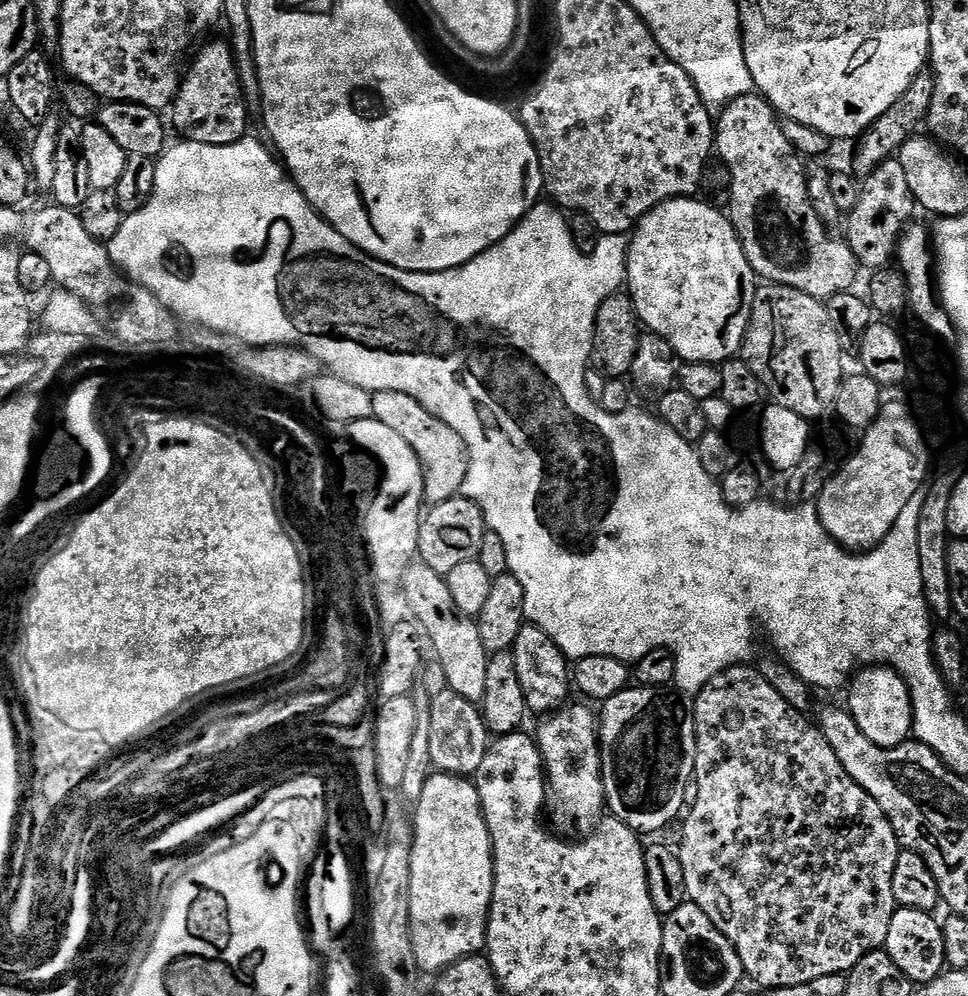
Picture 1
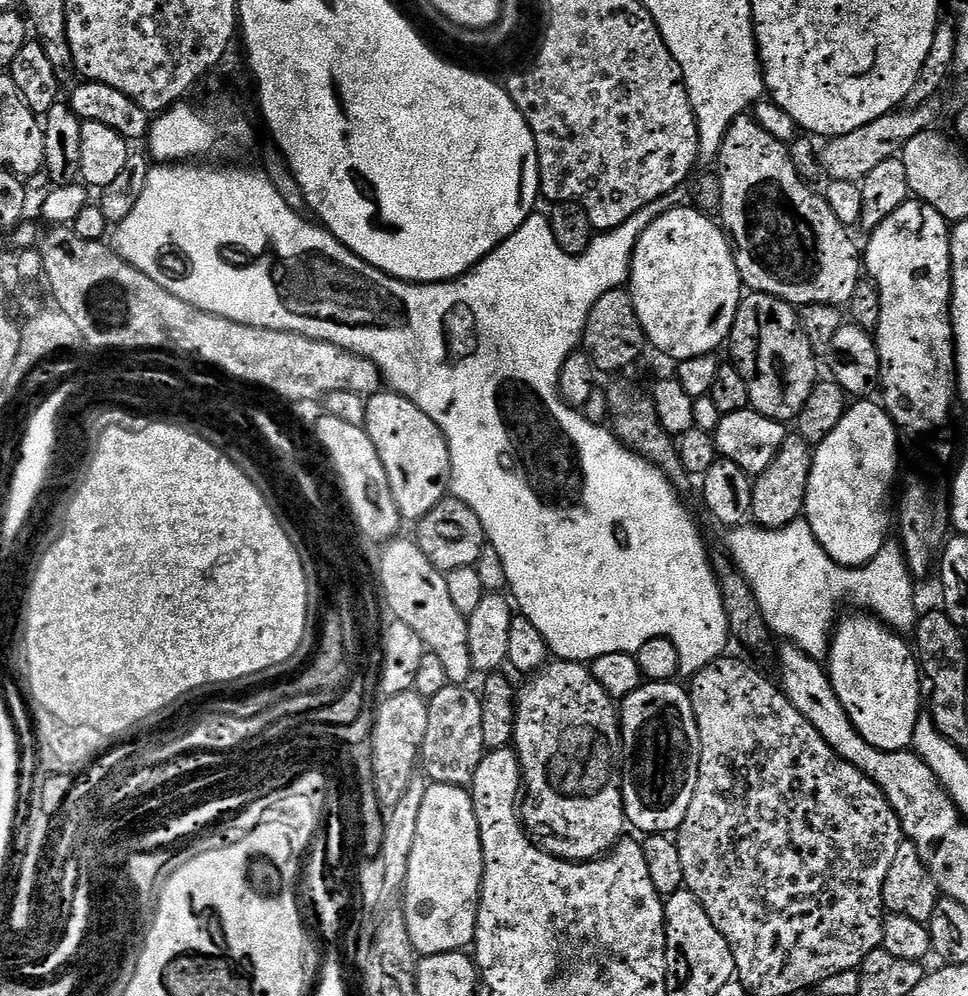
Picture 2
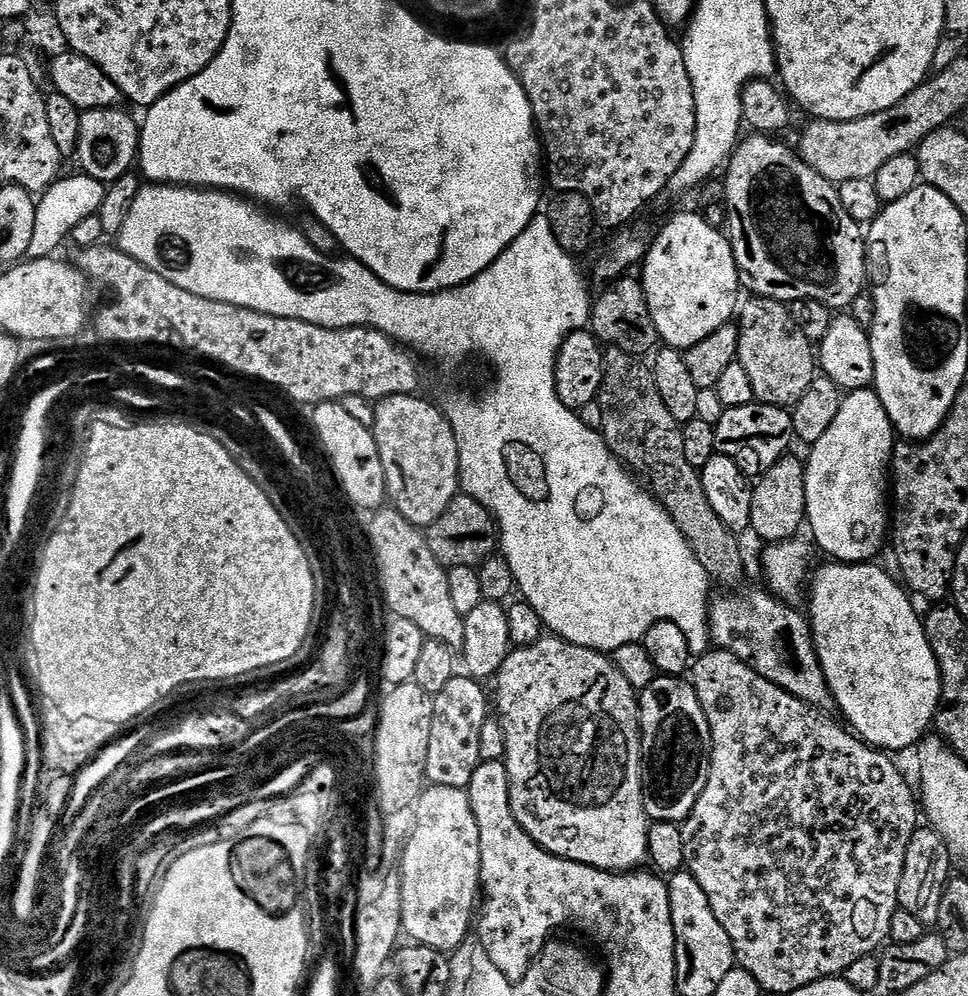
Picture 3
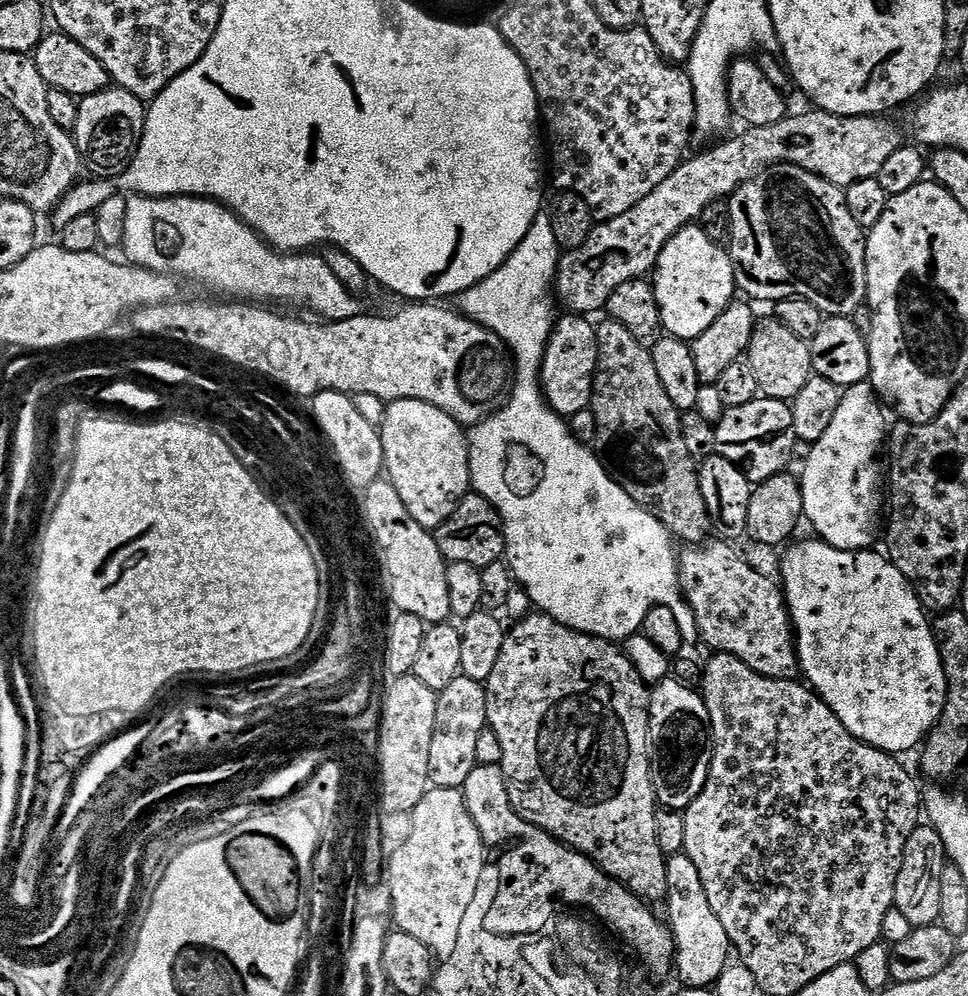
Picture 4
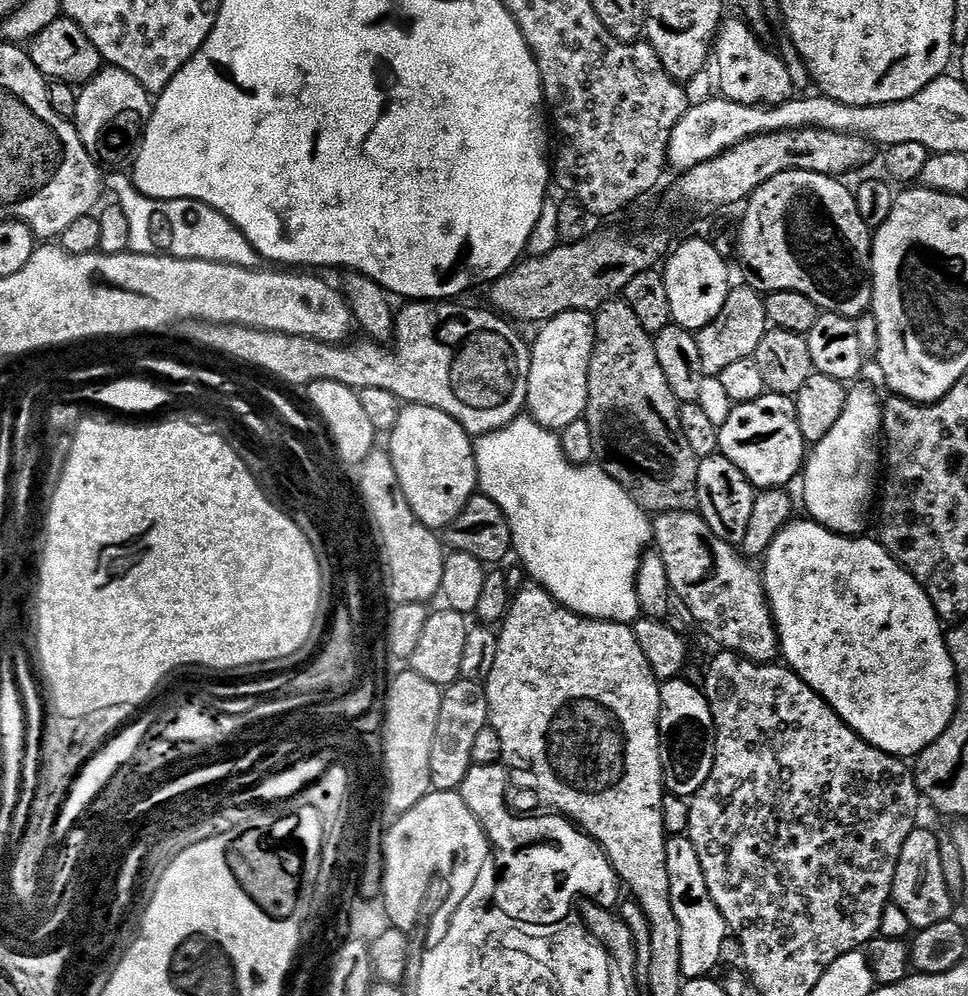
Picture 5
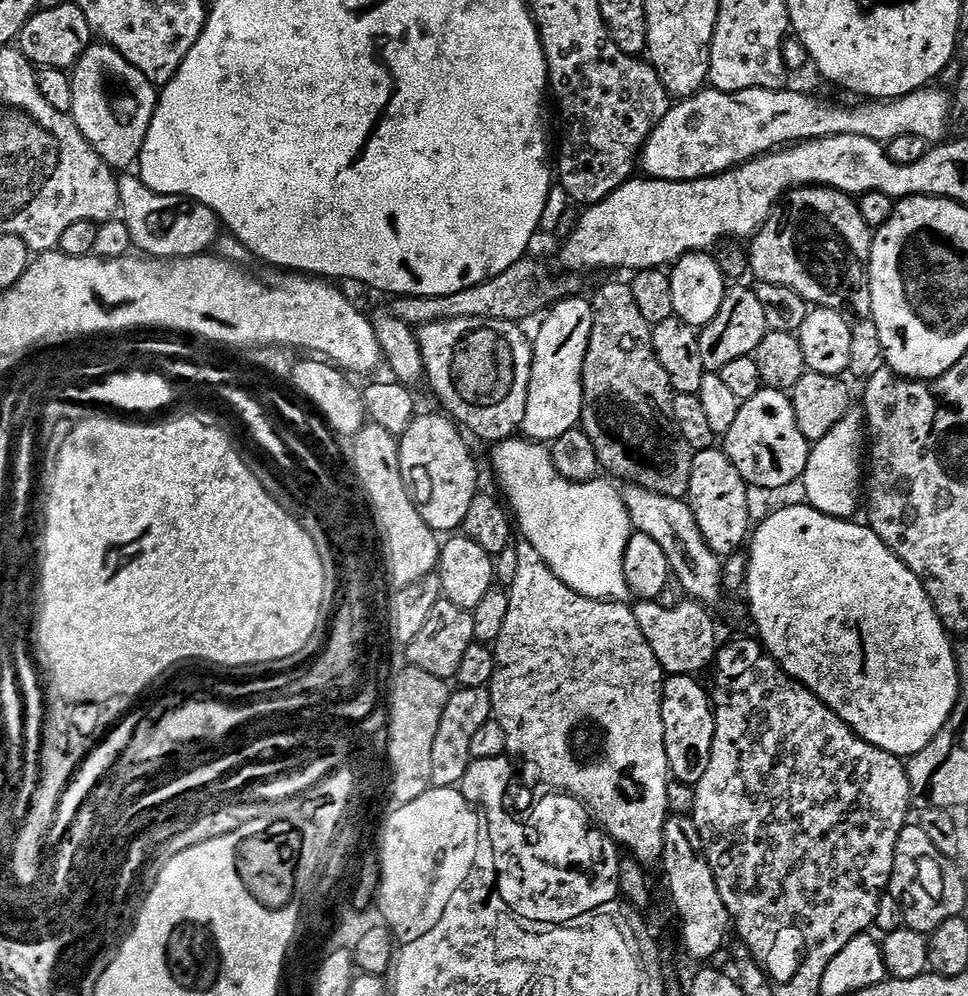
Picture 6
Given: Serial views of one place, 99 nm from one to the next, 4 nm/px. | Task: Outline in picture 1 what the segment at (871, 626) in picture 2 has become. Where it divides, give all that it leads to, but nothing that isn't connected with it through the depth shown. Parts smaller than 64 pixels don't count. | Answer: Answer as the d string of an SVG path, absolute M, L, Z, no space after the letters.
M868 666L853 675L847 685L848 701L846 707L851 712L854 722L858 722L858 730L870 738L880 748L896 748L899 744L909 743L912 736L912 695L906 682L892 668Z

